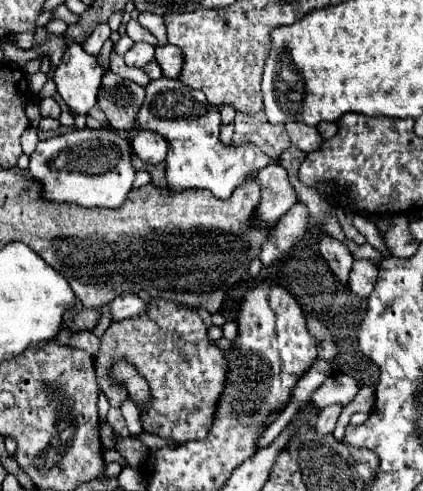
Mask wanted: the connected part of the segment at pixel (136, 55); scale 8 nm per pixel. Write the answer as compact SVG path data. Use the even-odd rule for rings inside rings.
M144 42L134 44L134 46L124 54L126 66L138 66L138 68L142 68L142 66L146 66L146 64L152 62L152 60L154 60L154 46L144 44Z

